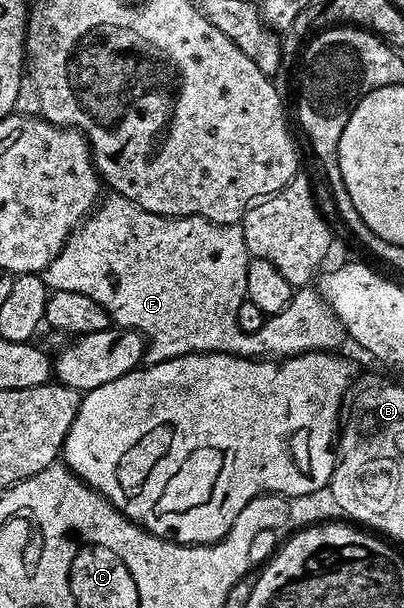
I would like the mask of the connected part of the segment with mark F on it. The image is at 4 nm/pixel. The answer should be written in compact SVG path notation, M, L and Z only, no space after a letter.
M111 193L109 197L110 198L103 197L97 209L87 214L86 217L71 230L70 238L62 245L60 253L46 265L46 269L41 271L41 275L51 291L67 290L68 292L80 292L84 296L96 300L96 304L100 304L100 308L104 308L107 314L109 314L111 323L113 323L115 327L136 330L138 333L145 336L148 339L149 349L151 351L154 349L155 355L153 357L155 359L176 358L179 354L193 354L201 350L217 352L219 354L237 354L239 358L253 358L255 356L283 358L296 354L306 354L308 351L324 350L334 352L339 349L338 346L342 342L345 343L346 333L342 322L335 316L335 313L331 310L331 306L324 301L317 289L310 286L299 287L281 312L271 315L269 320L256 332L246 333L240 328L240 324L236 320L236 312L240 312L240 304L247 301L246 273L248 272L248 264L251 260L251 256L246 250L244 232L242 231L241 225L225 226L224 224L216 224L212 220L201 218L200 216L166 218L162 214L153 214L144 208L140 208L132 200L123 198L121 194Z

